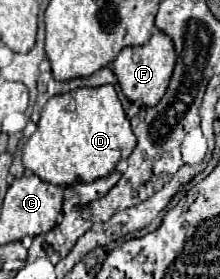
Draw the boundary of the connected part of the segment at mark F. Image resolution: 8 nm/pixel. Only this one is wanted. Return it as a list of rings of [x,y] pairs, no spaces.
[[[158,31],[152,35],[152,39],[146,45],[122,49],[112,63],[112,71],[118,77],[118,85],[130,103],[154,107],[168,89],[168,83],[170,83],[170,77],[174,71],[174,63],[176,63],[176,53],[174,53],[172,39],[166,33]]]

